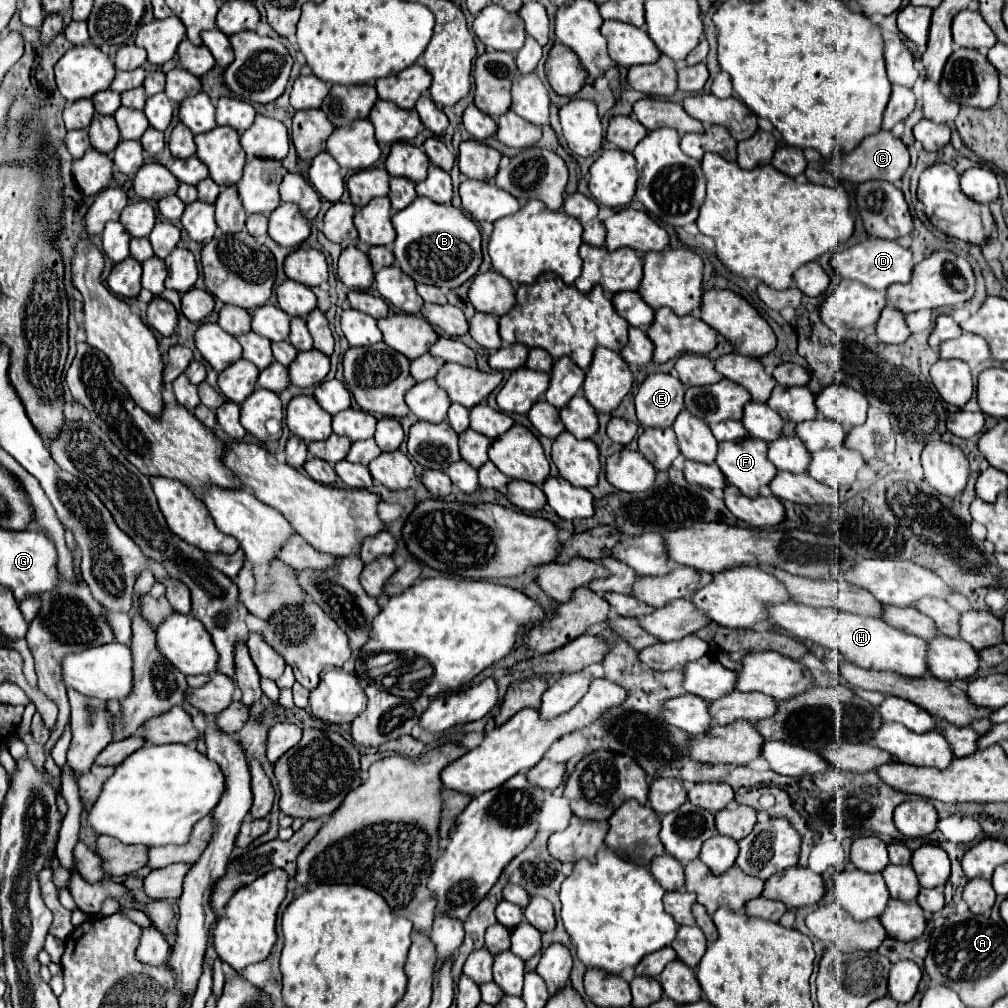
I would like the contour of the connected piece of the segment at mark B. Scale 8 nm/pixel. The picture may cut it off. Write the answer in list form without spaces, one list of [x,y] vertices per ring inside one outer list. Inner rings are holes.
[[[418,197],[406,209],[392,215],[392,225],[398,233],[394,257],[400,269],[416,283],[434,285],[444,291],[456,289],[474,277],[482,265],[480,231],[476,223],[450,203],[438,205],[428,197]]]

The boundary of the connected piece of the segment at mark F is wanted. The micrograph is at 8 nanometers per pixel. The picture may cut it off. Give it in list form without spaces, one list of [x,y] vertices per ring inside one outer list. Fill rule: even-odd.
[[[746,437],[718,445],[716,465],[726,475],[726,481],[740,489],[746,497],[756,497],[774,475],[776,467],[766,457],[768,443],[762,439]]]

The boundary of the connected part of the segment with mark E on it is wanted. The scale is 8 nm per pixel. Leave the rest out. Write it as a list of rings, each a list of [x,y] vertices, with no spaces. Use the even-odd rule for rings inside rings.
[[[652,373],[636,393],[636,415],[642,427],[670,427],[682,411],[684,387],[670,373]]]

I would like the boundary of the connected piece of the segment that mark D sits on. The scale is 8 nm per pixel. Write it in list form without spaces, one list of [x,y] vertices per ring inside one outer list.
[[[868,237],[866,241],[860,241],[852,247],[844,247],[842,251],[834,253],[832,267],[840,277],[860,281],[866,287],[880,291],[880,289],[888,289],[892,283],[908,283],[912,277],[914,261],[910,247],[904,247],[898,241],[890,241],[890,239]]]

